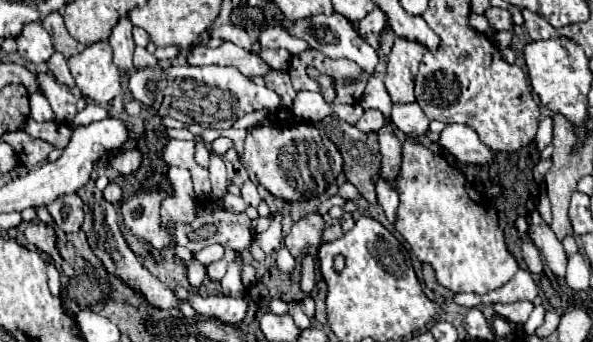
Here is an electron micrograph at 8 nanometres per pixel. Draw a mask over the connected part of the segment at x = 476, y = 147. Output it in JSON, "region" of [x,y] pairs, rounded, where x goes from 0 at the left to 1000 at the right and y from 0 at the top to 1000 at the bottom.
{"region":[[[754,363],[740,392],[737,421],[764,450],[774,474],[791,480],[825,480],[831,444],[808,409],[808,398],[784,363]]]}

